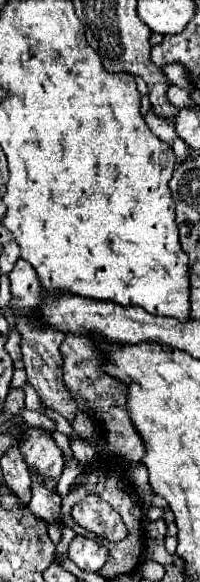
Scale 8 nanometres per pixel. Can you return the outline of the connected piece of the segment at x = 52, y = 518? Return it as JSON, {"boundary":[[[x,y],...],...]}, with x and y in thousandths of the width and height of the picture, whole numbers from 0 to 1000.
{"boundary":[[[150,811],[160,823],[160,852],[145,863],[145,876],[215,890],[245,907],[245,924],[295,935],[305,931],[305,914],[315,914],[315,893],[305,893],[305,852],[285,845],[235,842],[215,832],[185,828],[185,818]]]}

